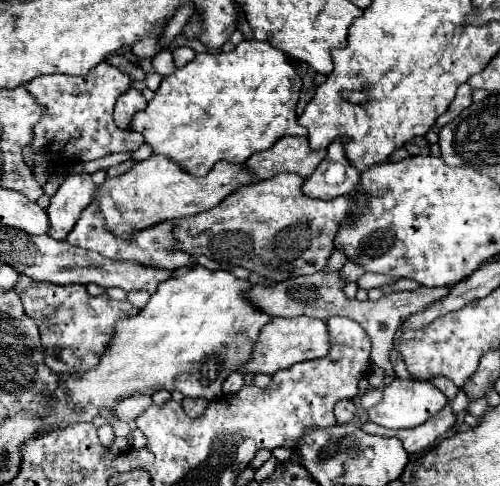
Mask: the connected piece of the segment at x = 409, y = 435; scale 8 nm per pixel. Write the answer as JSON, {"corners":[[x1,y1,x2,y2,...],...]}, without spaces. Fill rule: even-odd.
{"corners":[[447,404,443,410,439,410,439,414,431,416,425,424,409,428,409,430,387,430,387,428,377,426,373,422,363,424,363,430,367,434,385,436,385,438,395,436,395,438,399,438,403,442,407,452,419,452,419,450,425,450,431,444,435,444,455,424,455,420,457,420,457,416,455,416,451,404]]}

